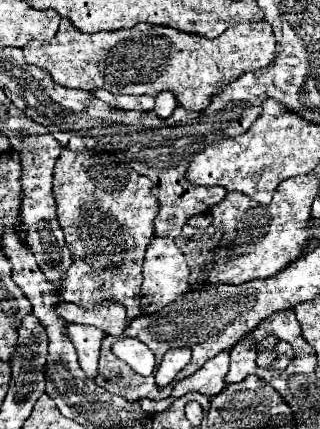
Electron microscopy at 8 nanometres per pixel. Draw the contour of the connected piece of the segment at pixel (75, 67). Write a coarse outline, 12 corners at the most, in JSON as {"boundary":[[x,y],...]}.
{"boundary":[[62,19],[28,63],[62,87],[170,91],[204,111],[274,61],[266,21],[220,37],[162,25],[82,33]]}

